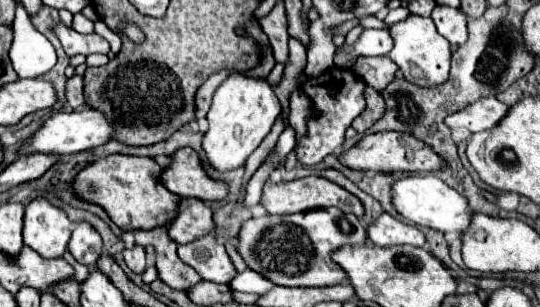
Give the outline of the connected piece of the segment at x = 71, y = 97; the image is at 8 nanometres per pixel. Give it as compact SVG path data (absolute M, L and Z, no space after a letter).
M74 74L72 78L66 80L66 100L72 108L78 108L84 104L84 96L82 96L82 76Z

